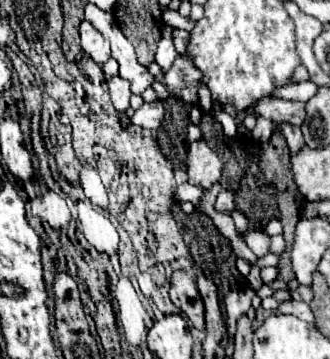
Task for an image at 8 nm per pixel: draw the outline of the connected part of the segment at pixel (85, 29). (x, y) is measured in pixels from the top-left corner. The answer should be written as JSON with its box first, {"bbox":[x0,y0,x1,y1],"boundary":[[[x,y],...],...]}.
{"bbox":[80,20,110,64],"boundary":[[[86,20],[80,24],[80,43],[96,64],[104,64],[110,58],[110,42],[106,42],[106,38]]]}

